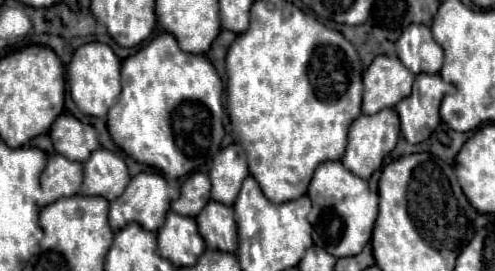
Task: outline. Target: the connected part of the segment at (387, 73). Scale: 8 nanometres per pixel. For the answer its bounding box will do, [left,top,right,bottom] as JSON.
[362,56,414,114]

